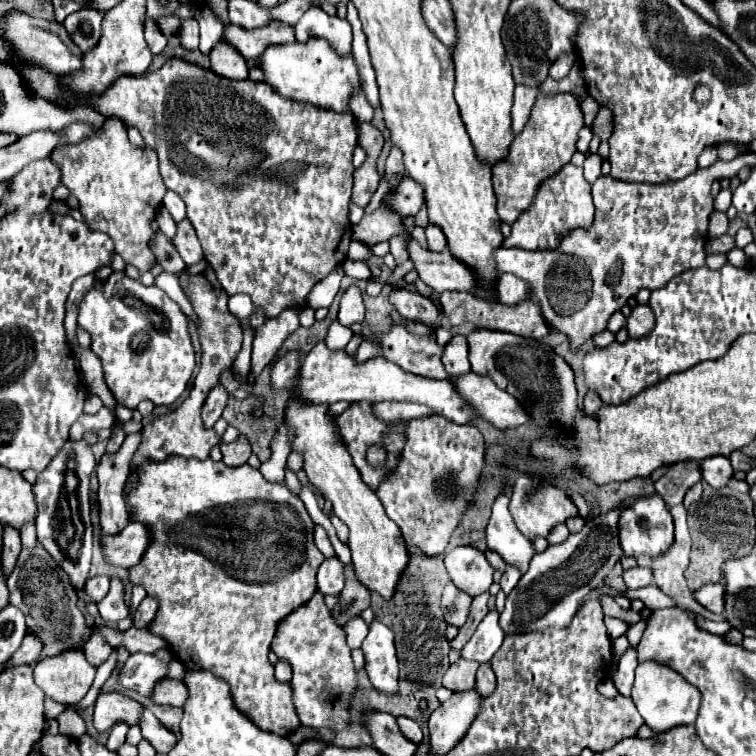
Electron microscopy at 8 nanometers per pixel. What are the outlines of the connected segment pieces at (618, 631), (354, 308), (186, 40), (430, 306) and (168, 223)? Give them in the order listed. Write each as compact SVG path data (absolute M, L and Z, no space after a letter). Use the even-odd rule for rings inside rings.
M605 616L605 626L607 626L607 632L611 634L611 638L623 636L627 632L627 628L629 628L627 622L617 620L617 618L609 618L609 616Z
M351 286L341 296L341 308L339 308L339 322L343 326L351 326L355 322L363 322L365 318L365 306L361 298L361 290L357 286Z
M189 18L189 20L181 22L179 38L181 38L181 46L185 50L197 50L197 44L199 44L199 24L197 24L195 18Z
M393 288L389 300L401 316L411 318L411 320L419 318L425 322L433 322L439 316L437 306L429 298L415 294L415 292L409 292L409 290L403 290L403 288Z
M161 206L161 210L159 210L159 214L157 214L157 224L159 224L159 230L165 234L165 238L171 242L173 236L175 236L177 226L175 226L173 218L169 216L169 212L167 212L163 206Z

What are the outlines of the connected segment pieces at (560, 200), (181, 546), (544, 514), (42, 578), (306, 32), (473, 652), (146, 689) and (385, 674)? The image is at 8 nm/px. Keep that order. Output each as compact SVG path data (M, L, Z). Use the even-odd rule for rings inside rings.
M567 164L561 174L545 180L539 190L537 198L527 212L519 216L513 224L513 234L503 242L505 248L525 248L525 250L543 250L543 248L557 248L559 236L567 234L579 226L591 226L593 222L593 200L591 200L591 184L583 178L583 168ZM551 192L551 194L547 194Z
M171 456L165 462L145 462L139 468L139 484L137 484L137 488L133 488L127 494L127 502L135 508L135 520L141 520L143 524L147 524L151 528L151 534L153 534L153 542L151 542L147 554L143 556L143 560L137 566L133 566L129 570L129 580L133 584L143 584L147 594L153 596L161 606L159 614L155 616L155 620L151 624L151 632L163 636L171 644L173 656L179 658L187 670L193 670L193 668L195 670L209 670L217 678L225 680L231 686L231 694L233 694L233 700L235 700L237 708L243 714L247 714L261 730L267 730L267 732L273 732L273 734L279 734L279 736L289 736L299 726L299 718L297 718L293 702L291 702L291 686L281 684L281 682L275 680L275 676L273 676L275 670L269 664L267 656L269 656L269 646L271 646L271 640L275 636L275 630L277 630L279 622L287 614L291 614L295 608L299 608L301 604L311 600L313 592L317 590L317 582L315 582L317 568L325 560L323 554L319 552L319 548L313 542L315 524L313 524L311 516L307 514L303 502L297 496L293 496L293 492L283 482L265 480L261 476L261 472L251 468L249 464L231 468L231 466L225 466L223 462L213 462L211 458L201 462L201 460L195 460L195 458L185 460L181 456Z
M527 476L517 478L515 488L513 488L513 494L511 494L509 512L511 512L517 528L521 530L521 534L533 542L537 536L547 538L547 534L549 534L557 524L563 524L567 518L577 516L577 506L575 506L575 504L571 502L571 498L569 498L563 490L559 490L555 484L545 482L543 486L537 488L537 492L527 494L525 490L529 488L529 484L531 484L531 478L527 478Z
M37 544L31 550L21 550L17 566L7 580L9 588L9 604L17 606L27 618L27 630L37 636L45 648L41 652L41 660L45 656L57 656L67 650L83 650L89 640L89 626L83 618L83 612L77 608L77 590L71 586L69 578L59 578L61 570L51 568L53 558Z
M309 8L305 16L293 26L295 40L305 42L309 38L325 38L341 56L351 52L351 26L339 16L329 16L321 8Z
M491 610L483 618L483 622L477 626L477 630L475 630L473 638L469 640L469 644L463 646L461 658L485 664L499 650L503 638L505 638L505 632L499 626L499 614L497 614L497 610Z
M131 654L127 664L121 668L121 684L143 696L151 696L157 682L165 680L169 674L169 664L157 660L155 656ZM131 666L131 670L129 670Z
M373 620L361 650L365 654L365 670L371 684L379 692L395 696L399 666L397 666L397 656L395 656L393 632L379 620Z

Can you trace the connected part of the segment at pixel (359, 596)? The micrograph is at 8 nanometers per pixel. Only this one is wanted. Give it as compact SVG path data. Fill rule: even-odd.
M353 564L345 566L345 576L347 576L347 584L339 594L339 604L331 608L331 616L337 620L339 626L345 626L351 618L361 616L361 612L369 608L369 590L365 590L363 584L355 580Z

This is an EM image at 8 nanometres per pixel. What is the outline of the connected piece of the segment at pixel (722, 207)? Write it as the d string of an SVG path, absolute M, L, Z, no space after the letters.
M731 188L719 190L719 194L715 196L715 210L719 210L719 212L727 212L729 206L731 206L731 196L733 196Z

